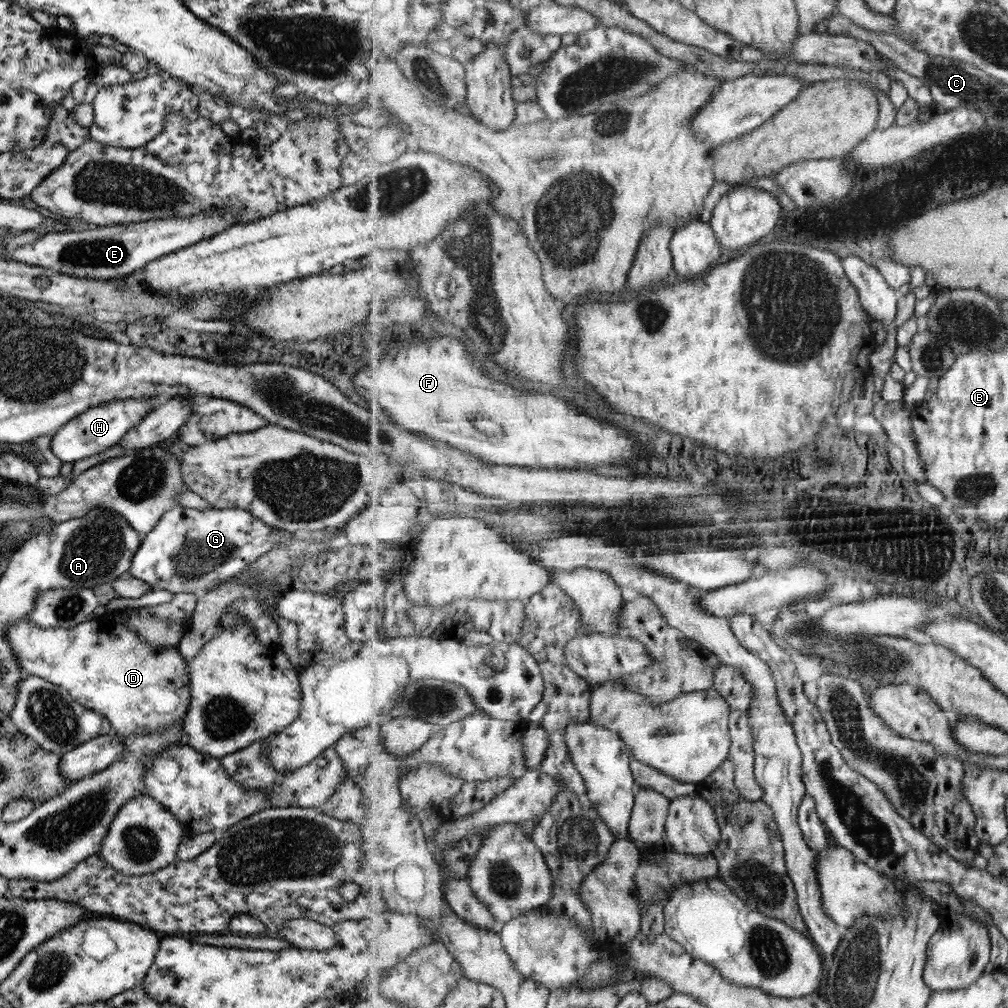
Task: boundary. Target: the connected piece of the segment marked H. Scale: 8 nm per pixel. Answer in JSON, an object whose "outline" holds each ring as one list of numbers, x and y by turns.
{"outline":[[142,396,116,401,107,401,94,407,89,407,85,412,74,416,65,424,62,424,52,434,50,439,51,452,60,462,73,464,81,458,87,458,99,454,120,442,121,437,130,431,149,411,151,397]]}

